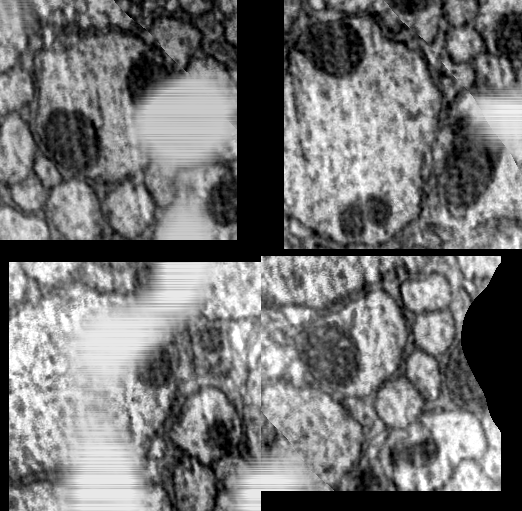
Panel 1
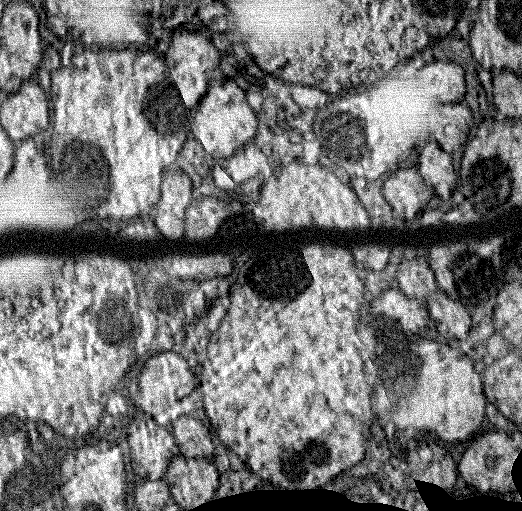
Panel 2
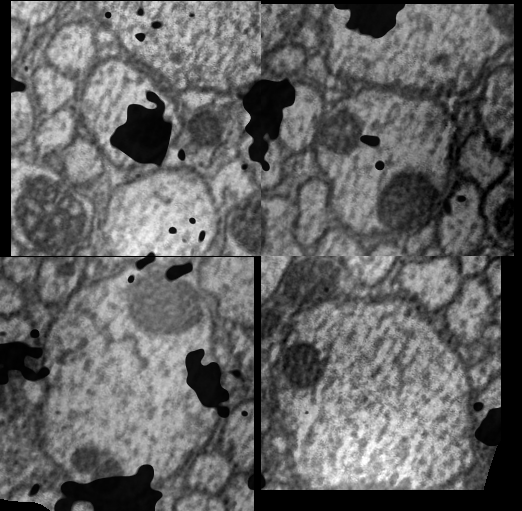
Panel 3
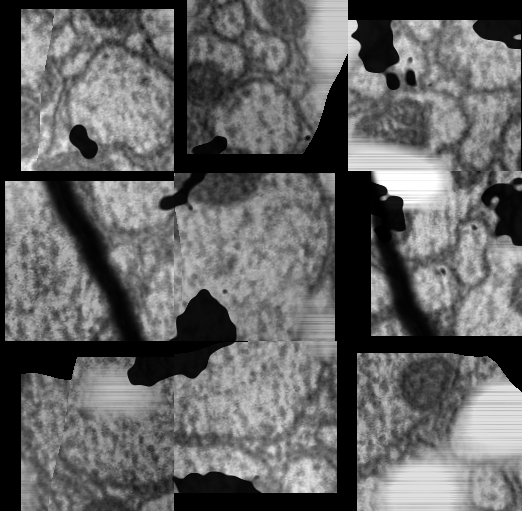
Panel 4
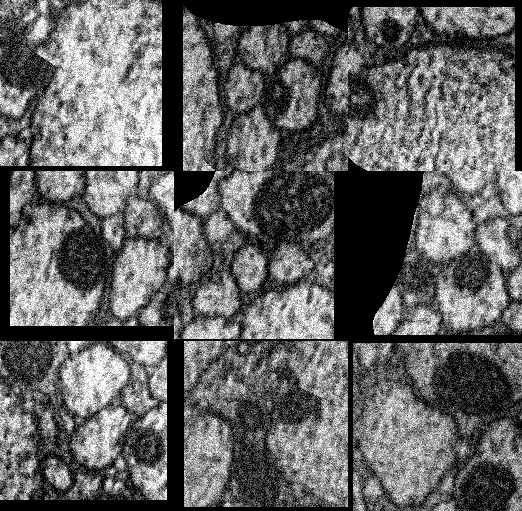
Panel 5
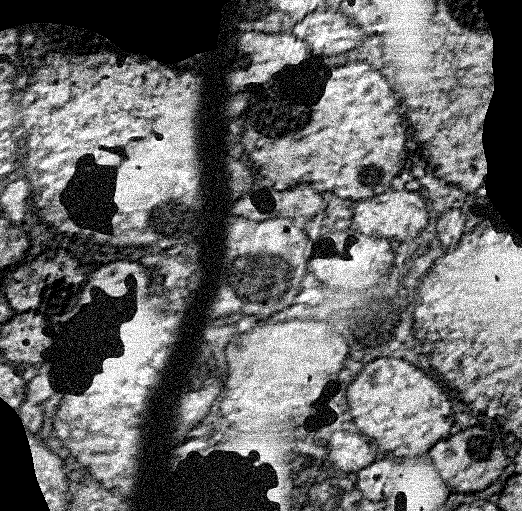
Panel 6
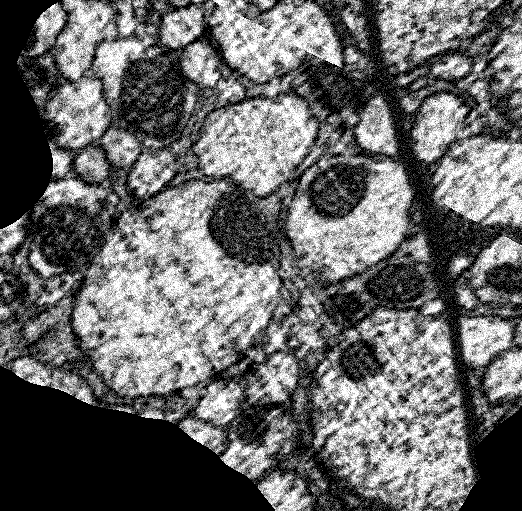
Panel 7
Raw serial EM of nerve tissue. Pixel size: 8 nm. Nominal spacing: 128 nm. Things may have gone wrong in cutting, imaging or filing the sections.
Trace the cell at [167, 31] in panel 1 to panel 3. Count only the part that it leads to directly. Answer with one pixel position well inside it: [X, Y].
[298, 108]

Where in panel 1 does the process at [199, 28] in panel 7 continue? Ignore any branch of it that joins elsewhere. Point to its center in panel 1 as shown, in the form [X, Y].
[423, 371]

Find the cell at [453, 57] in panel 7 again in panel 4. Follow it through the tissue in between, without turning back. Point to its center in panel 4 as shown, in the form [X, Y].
[27, 472]

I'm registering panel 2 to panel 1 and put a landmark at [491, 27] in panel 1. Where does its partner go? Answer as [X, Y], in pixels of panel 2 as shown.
[444, 268]

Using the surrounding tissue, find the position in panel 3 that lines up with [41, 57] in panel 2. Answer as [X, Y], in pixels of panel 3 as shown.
[473, 119]

